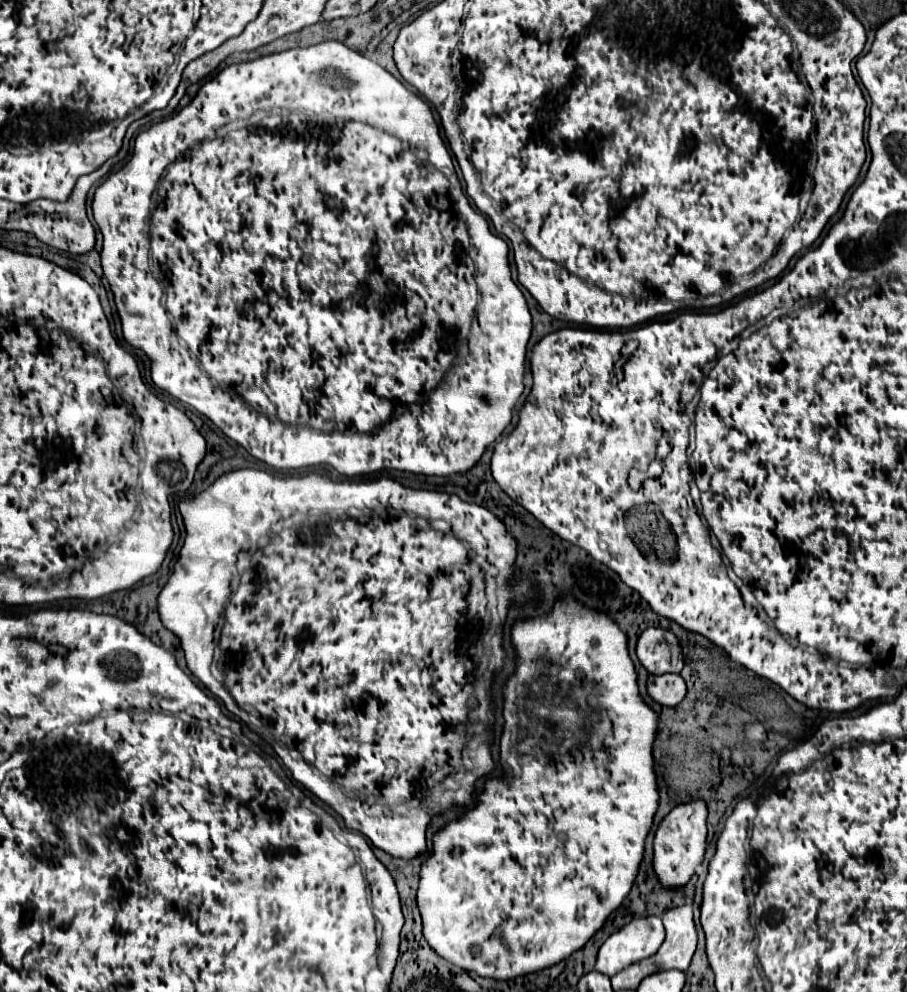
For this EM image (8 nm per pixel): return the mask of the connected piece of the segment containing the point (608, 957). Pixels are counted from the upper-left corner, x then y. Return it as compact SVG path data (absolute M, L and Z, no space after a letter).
M647 916L631 920L631 924L625 924L603 942L595 970L607 976L615 976L633 962L653 956L663 940L665 928L661 924L661 918Z

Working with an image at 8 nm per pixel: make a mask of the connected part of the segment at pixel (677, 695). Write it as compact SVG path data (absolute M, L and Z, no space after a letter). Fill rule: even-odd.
M679 674L649 676L647 690L649 690L649 696L663 706L677 706L687 696L685 680Z

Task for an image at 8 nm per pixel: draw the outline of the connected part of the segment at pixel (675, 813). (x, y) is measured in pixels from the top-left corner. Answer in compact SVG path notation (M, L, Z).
M703 798L677 804L659 824L653 844L653 868L663 886L685 886L695 874L697 864L705 854L707 838L707 804Z

